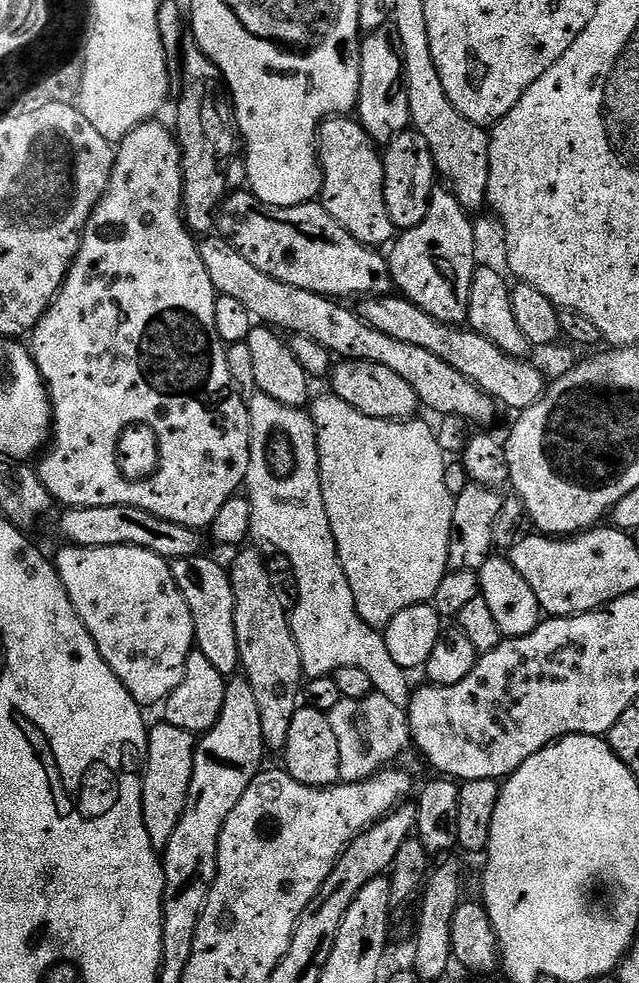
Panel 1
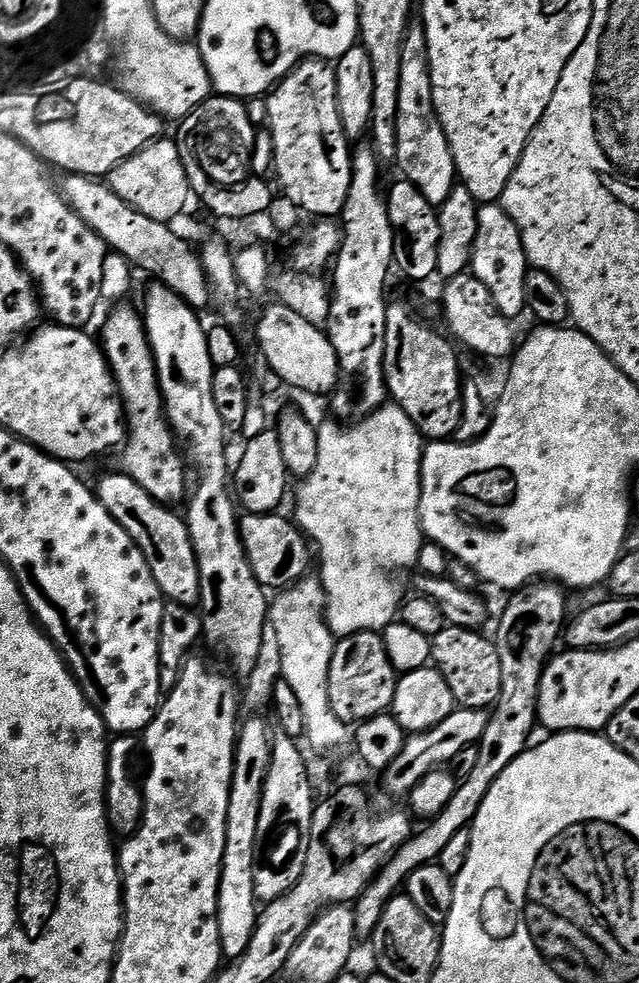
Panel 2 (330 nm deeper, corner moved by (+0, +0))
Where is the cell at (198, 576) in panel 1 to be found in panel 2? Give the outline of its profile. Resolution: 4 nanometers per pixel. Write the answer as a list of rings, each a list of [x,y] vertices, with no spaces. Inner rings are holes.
[[[116,470],[113,476],[101,478],[98,495],[102,506],[106,506],[109,514],[127,530],[142,550],[154,574],[154,582],[158,582],[165,598],[173,604],[199,605],[200,571],[187,519],[181,513],[179,516],[169,505],[159,504],[145,488],[134,482],[134,478],[120,470]]]

